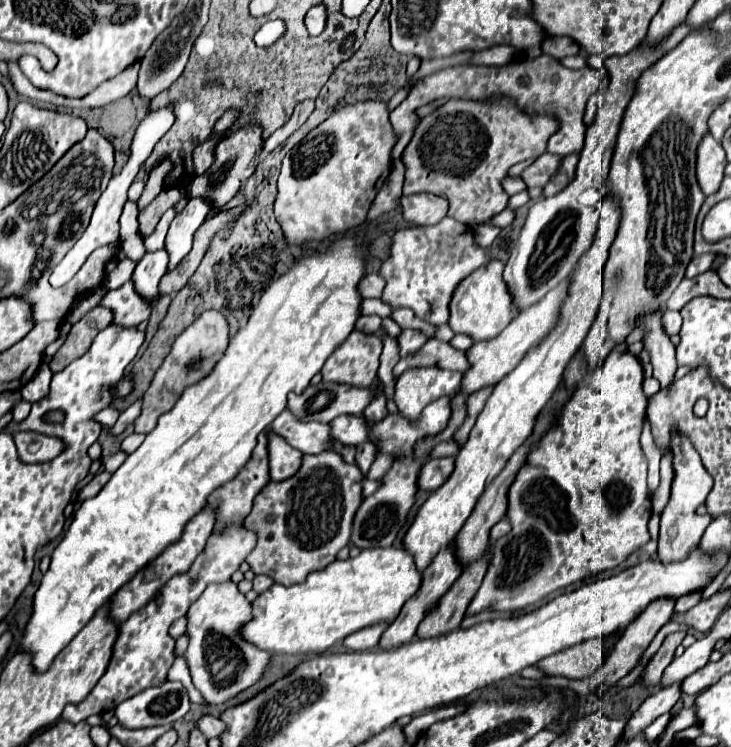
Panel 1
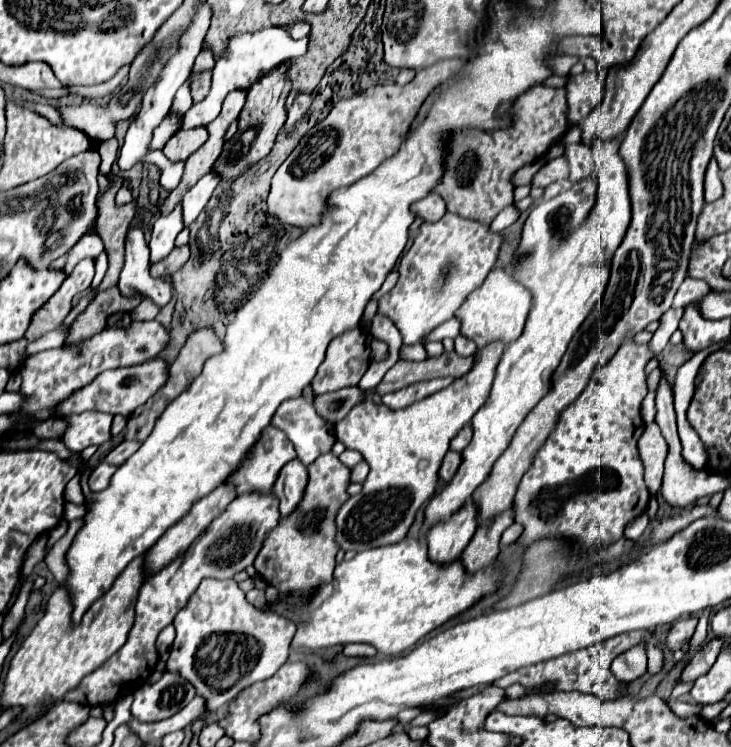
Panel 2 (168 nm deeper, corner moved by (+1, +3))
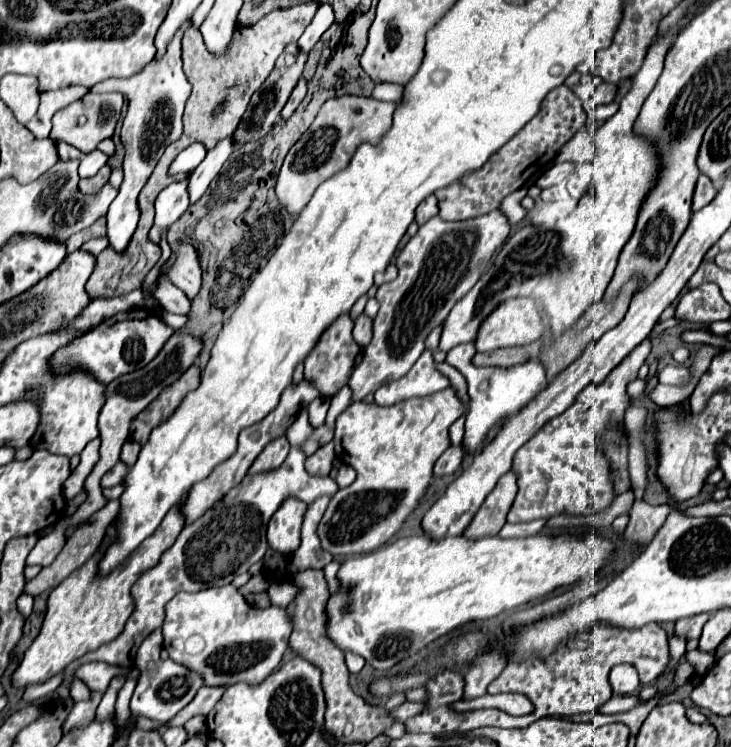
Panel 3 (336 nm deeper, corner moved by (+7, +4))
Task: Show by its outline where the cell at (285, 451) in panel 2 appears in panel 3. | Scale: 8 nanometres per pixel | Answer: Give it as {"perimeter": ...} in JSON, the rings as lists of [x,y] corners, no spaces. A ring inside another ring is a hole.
{"perimeter":[[[278,437],[274,441],[270,441],[264,447],[264,451],[256,457],[252,467],[248,469],[248,475],[256,475],[256,473],[264,473],[264,471],[280,467],[284,463],[288,451],[290,451],[290,443],[286,437]]]}

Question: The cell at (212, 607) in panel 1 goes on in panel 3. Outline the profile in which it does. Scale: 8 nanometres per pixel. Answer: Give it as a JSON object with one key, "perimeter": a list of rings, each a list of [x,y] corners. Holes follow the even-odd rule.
{"perimeter":[[[234,585],[224,587],[208,587],[198,593],[178,593],[166,607],[166,619],[162,625],[164,631],[164,649],[170,659],[184,665],[186,669],[198,673],[204,679],[206,687],[230,687],[234,683],[260,685],[282,661],[282,655],[288,647],[288,637],[292,631],[290,619],[282,607],[261,609],[246,603],[246,599],[236,591]],[[192,635],[200,635],[204,639],[204,649],[196,655],[186,651],[186,639]]]}

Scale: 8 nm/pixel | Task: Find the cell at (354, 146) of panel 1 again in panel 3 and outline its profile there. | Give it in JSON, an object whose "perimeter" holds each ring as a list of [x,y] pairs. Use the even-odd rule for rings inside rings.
{"perimeter":[[[342,95],[328,99],[310,129],[300,137],[300,141],[288,151],[284,165],[278,173],[276,197],[282,209],[286,209],[294,219],[302,213],[306,203],[310,201],[316,187],[342,171],[358,145],[362,143],[378,143],[388,127],[392,125],[392,115],[396,111],[396,101],[378,101],[374,97],[358,97],[358,95]]]}

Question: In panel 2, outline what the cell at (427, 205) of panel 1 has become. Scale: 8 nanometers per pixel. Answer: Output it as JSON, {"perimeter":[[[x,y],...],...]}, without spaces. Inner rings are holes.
{"perimeter":[[[432,192],[426,198],[414,202],[412,210],[416,212],[416,216],[424,218],[426,222],[438,222],[444,216],[444,212],[446,212],[446,204],[436,192]]]}

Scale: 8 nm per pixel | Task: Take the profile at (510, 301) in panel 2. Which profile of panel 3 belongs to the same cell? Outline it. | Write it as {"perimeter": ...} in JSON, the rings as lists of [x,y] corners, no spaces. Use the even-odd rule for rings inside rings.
{"perimeter":[[[510,297],[506,301],[502,301],[492,315],[488,315],[488,319],[484,319],[480,323],[478,335],[474,339],[474,347],[476,351],[494,351],[500,347],[514,347],[514,345],[528,345],[536,339],[540,339],[544,333],[544,325],[542,319],[538,315],[536,303],[532,297]]]}

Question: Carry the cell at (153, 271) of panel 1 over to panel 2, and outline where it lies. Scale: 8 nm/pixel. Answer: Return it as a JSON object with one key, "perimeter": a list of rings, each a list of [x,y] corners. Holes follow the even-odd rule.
{"perimeter":[[[176,204],[176,208],[168,216],[160,216],[154,222],[152,238],[150,238],[150,262],[158,262],[164,256],[168,256],[174,248],[174,240],[178,232],[182,230],[182,208]]]}

